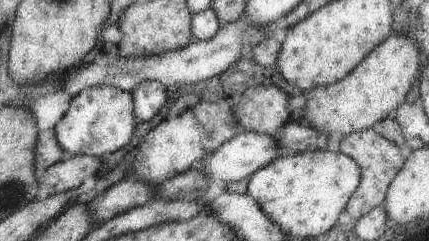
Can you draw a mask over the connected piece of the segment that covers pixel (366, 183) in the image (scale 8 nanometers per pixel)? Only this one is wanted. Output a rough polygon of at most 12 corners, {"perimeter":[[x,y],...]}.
{"perimeter":[[372,127],[347,134],[338,152],[359,166],[343,208],[355,221],[380,206],[405,158]]}

